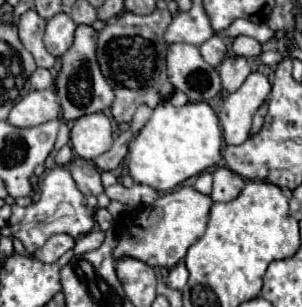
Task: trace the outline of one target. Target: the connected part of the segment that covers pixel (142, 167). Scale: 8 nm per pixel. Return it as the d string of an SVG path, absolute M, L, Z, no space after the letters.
M169 102L159 104L147 124L129 142L129 174L135 182L169 192L187 178L201 174L221 160L221 128L213 108L205 102L185 104L181 108Z

